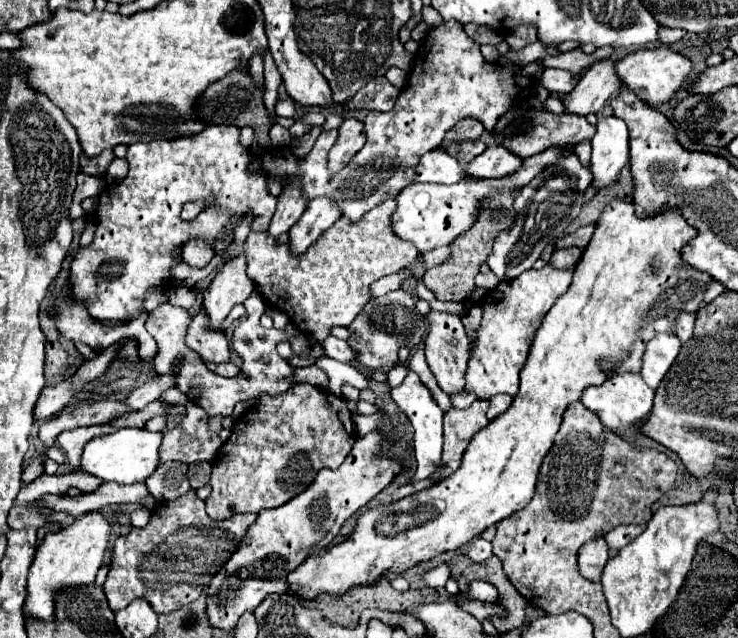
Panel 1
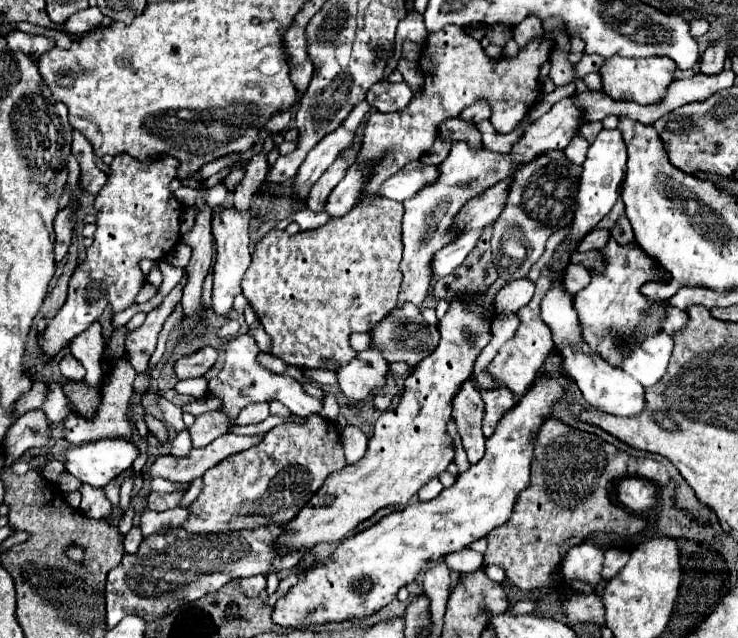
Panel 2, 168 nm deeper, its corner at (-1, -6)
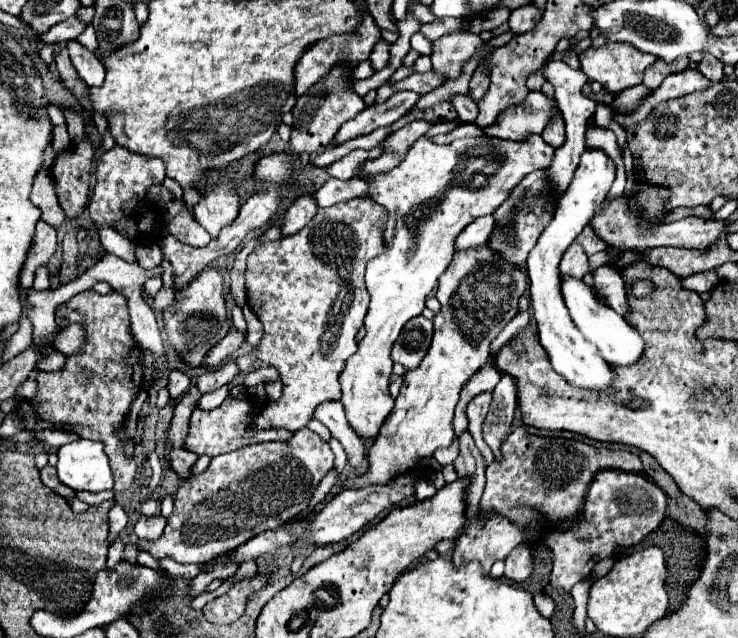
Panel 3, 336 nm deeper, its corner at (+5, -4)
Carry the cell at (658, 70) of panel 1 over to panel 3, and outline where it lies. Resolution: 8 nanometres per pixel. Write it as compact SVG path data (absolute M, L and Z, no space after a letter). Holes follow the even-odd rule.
M607 43L601 47L589 47L579 55L581 71L589 81L597 81L609 93L621 93L629 87L643 83L643 73L657 57L643 53L629 45Z

